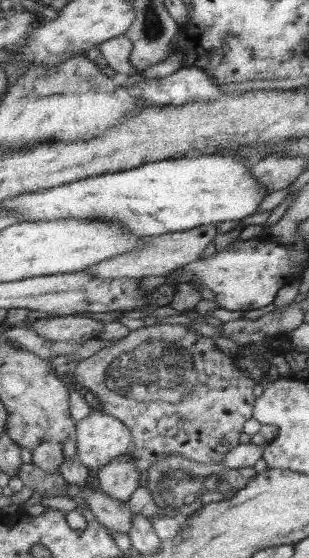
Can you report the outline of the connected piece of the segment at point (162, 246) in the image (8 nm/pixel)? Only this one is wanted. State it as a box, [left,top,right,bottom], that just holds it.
[81,224,217,279]

